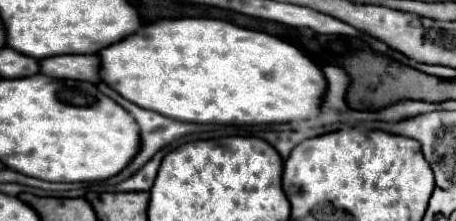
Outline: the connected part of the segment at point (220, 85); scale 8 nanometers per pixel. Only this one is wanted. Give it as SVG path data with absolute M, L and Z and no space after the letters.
M184 17L184 19L160 19L154 23L146 23L140 33L132 33L132 37L124 37L124 41L118 41L116 45L108 45L108 49L100 49L96 53L100 61L104 61L104 81L108 87L116 89L124 99L132 101L138 107L156 111L160 115L166 115L170 119L178 121L190 121L190 123L286 123L286 121L298 121L298 119L308 119L320 113L320 101L326 89L326 79L322 71L306 57L302 55L294 45L280 41L268 33L262 31L252 31L244 29L238 25L232 25L222 19L208 19L208 17Z

